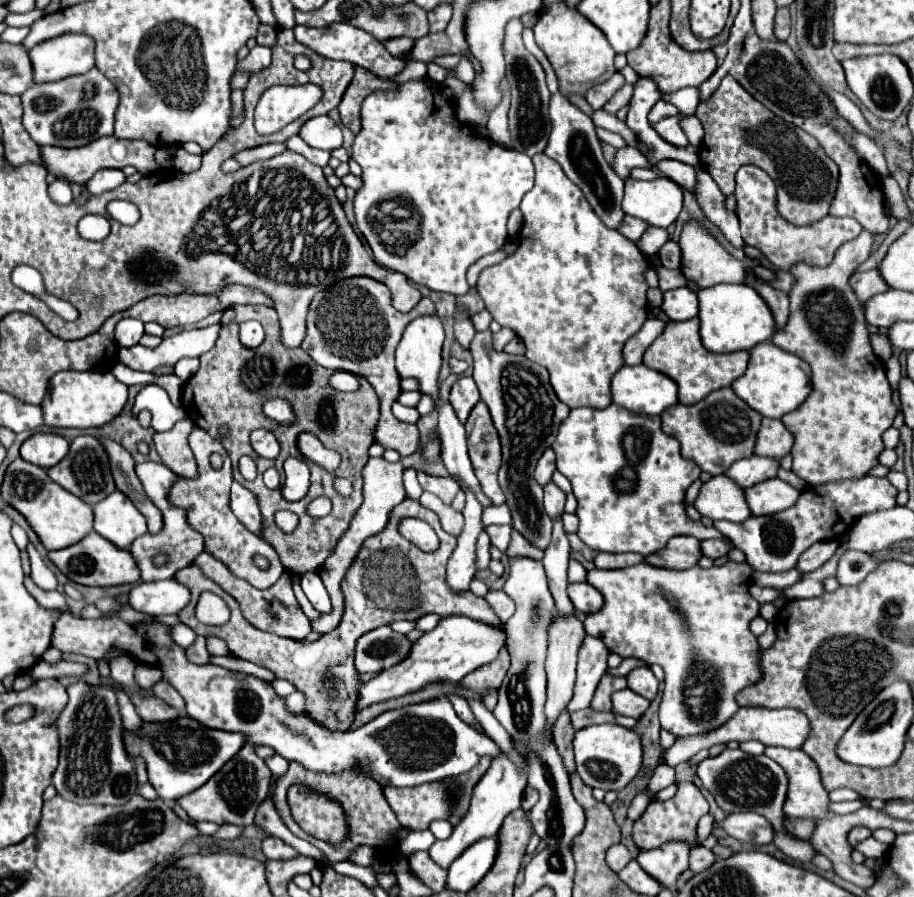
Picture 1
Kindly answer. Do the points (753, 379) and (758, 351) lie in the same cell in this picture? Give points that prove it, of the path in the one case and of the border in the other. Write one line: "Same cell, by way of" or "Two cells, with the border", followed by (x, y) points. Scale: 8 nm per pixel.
Same cell, by way of (752, 365)

